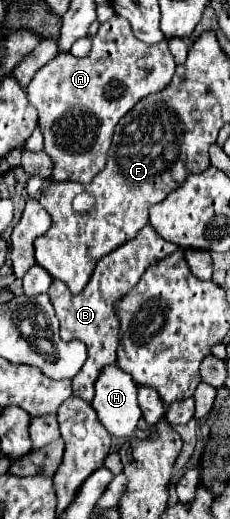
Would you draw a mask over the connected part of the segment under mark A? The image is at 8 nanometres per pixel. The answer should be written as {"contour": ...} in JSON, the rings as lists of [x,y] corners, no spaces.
{"contour":[[[111,17],[91,37],[91,51],[79,59],[59,53],[41,67],[27,87],[27,99],[39,111],[39,125],[45,137],[45,153],[55,163],[51,179],[89,183],[105,169],[113,129],[133,105],[151,93],[165,89],[175,73],[175,59],[167,41],[147,45],[133,37],[129,21]]]}

